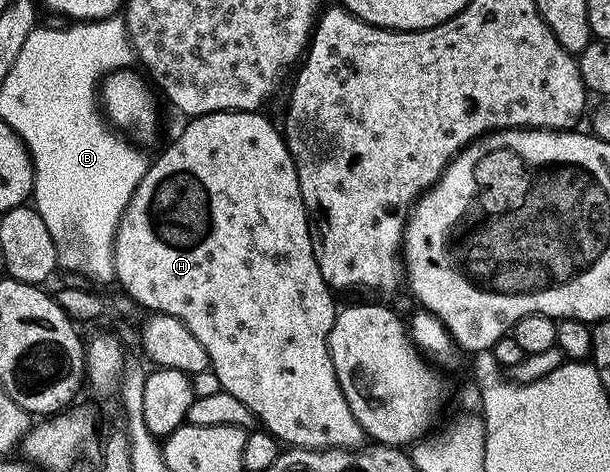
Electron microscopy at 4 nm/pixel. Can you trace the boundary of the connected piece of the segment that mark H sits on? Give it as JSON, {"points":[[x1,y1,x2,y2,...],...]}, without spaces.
{"points":[[227,110,203,114,201,118,185,121,184,131,161,152,151,159,146,173,138,184,134,196,117,224,116,236,113,240,113,262,115,281,119,289,136,302,137,307,148,309,148,312,174,316,174,320,182,320,190,332,206,348,208,364,218,376,221,390,230,392,237,400,242,400,252,413,253,419,269,434,276,437,285,447,302,450,355,450,363,447,366,435,362,424,354,420,354,412,350,412,350,404,346,404,346,396,338,384,338,376,334,372,334,364,328,351,328,337,338,313,338,305,332,297,334,291,322,276,320,265,316,259,314,234,310,229,308,209,302,200,302,188,298,184,298,172,288,151,288,143,279,125,275,126,264,112,251,110]]}

